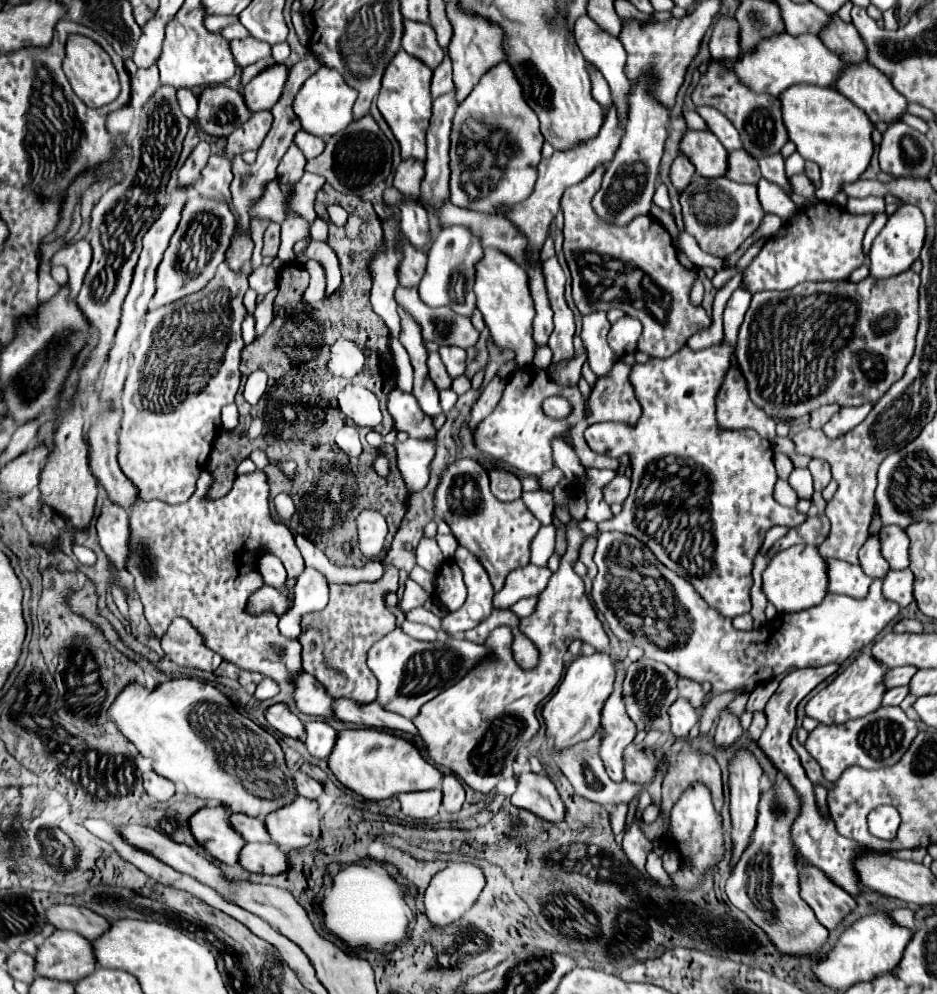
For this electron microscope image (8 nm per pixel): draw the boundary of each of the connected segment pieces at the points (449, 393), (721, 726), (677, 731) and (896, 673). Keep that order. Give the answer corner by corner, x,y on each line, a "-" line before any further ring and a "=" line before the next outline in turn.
450,388
440,390
440,406
442,406
442,410
444,410
444,412
452,410
454,404
456,404
456,398
458,398
458,396
456,396
454,390
450,390
=
726,710
720,712
720,722
716,726
716,734
714,734
714,746
718,748
728,748
732,746
738,738
742,736
742,728
736,716
730,716
=
678,698
670,710
670,720
672,720
672,740
678,742
678,740
684,740
688,736
688,732
694,728
694,724
698,722
698,716
692,708
692,704
688,704
688,700
684,698
=
912,666
892,668
892,670
888,670
886,676
884,676
884,686
886,686
886,690
896,688
896,686
906,686
914,674
916,674
916,668
912,668

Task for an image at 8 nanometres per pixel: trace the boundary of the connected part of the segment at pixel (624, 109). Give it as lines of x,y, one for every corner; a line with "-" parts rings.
580,16
580,18
576,20
576,24
574,24
574,40
576,40
576,44
578,44
580,52
582,52
582,56
586,58
586,62
592,64
592,66
596,66
596,68
604,74
604,78
606,78
606,82
608,82
608,86
610,86
612,98
614,98
614,106
616,106
616,110
620,112
620,120
622,120
622,122
620,122
620,130
624,132
626,122
628,122
626,116
628,116
628,90
630,90
630,84
628,84
628,78
624,76
626,50
624,50
622,42
620,42
618,38
610,36
608,32
604,32
590,16

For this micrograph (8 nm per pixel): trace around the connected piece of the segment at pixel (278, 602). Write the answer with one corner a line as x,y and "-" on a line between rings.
264,586
256,594
252,594
252,598
248,602
248,610
254,612
254,614
260,614
264,610
274,610
278,616
282,616
286,612
286,608
288,608
290,602
292,602
292,594
290,594
290,600
286,600
272,586

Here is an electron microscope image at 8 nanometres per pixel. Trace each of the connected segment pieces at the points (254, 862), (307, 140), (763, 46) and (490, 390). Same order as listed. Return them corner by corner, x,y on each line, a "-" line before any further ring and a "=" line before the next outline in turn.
246,844
240,852
240,866
256,874
282,874
290,868
290,854
276,844
=
300,130
300,132
296,134
294,142
296,142
296,146
302,150
302,154
306,156
306,160
316,158
316,156
322,154
322,150
324,150
324,140
320,140
320,138
304,132
304,130
=
778,34
772,38
766,38
760,42
760,46
744,54
742,60
724,60
730,64
738,78
752,88
754,92
766,92
772,96
780,96
786,88
794,84
818,84
818,86
834,86
834,82
840,78
840,72
846,68
846,62
842,62
832,50
824,46
824,42
814,34
802,34
802,36
790,36
790,34
=
494,376
494,378
488,382
488,386
484,388
484,392
480,394
478,402
474,404
472,418
470,418
470,422
468,422
468,428
470,428
472,432
478,428
478,424
480,424
486,416
492,414
492,410
496,408
498,400
500,400
500,396
502,396
502,390
504,390
504,380
498,378
498,376

